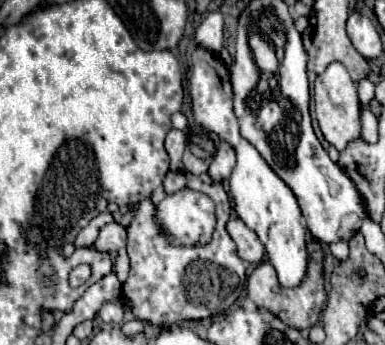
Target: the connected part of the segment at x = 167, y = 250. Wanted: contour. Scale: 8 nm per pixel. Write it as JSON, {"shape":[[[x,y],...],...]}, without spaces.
{"shape":[[[169,172],[163,180],[163,188],[167,194],[175,194],[183,188],[203,192],[215,202],[217,208],[217,226],[213,238],[201,246],[175,246],[161,228],[157,206],[151,200],[141,200],[135,210],[127,242],[131,270],[123,286],[123,296],[129,300],[135,318],[153,326],[167,328],[177,322],[205,320],[223,314],[239,298],[245,286],[245,266],[243,260],[237,256],[237,246],[225,228],[231,214],[231,202],[221,182],[211,180],[207,174],[195,176],[191,172]]]}

